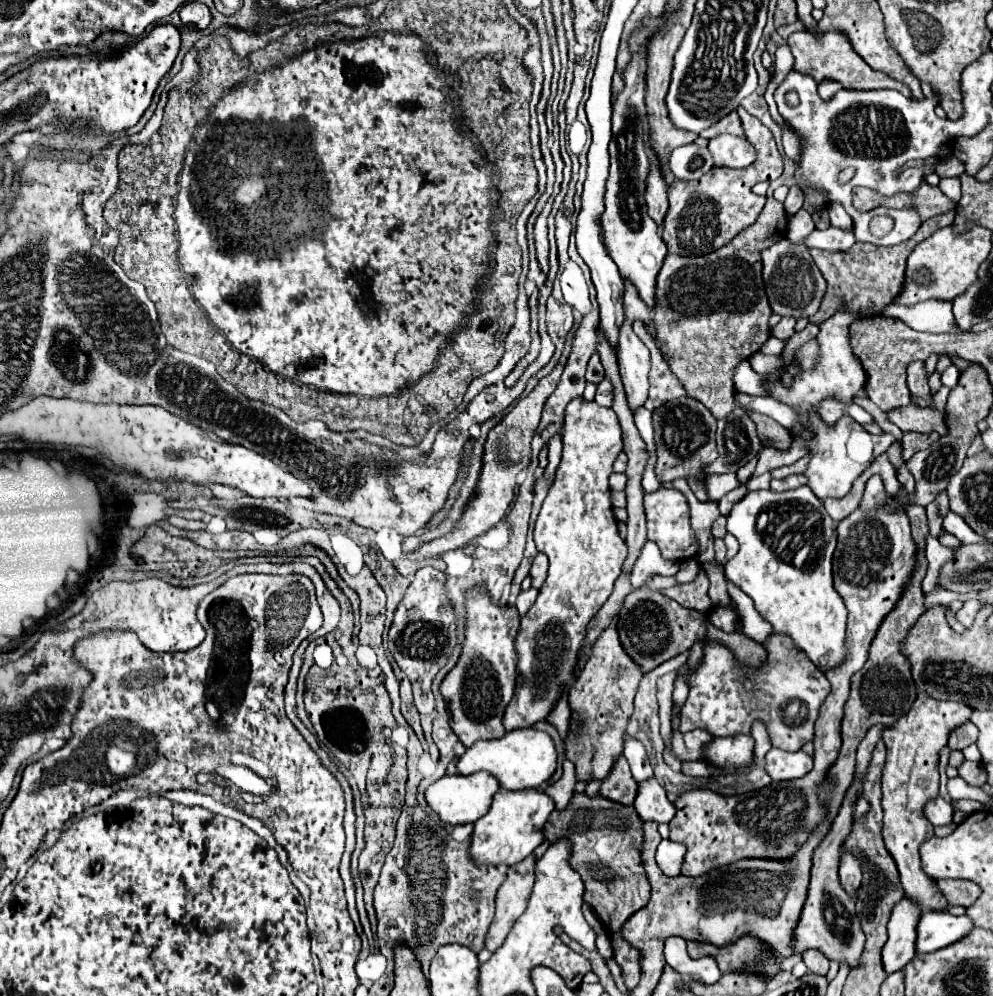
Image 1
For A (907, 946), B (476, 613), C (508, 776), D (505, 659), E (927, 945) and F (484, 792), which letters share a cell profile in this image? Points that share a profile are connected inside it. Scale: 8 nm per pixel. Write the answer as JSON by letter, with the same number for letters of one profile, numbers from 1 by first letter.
{"A":1,"B":2,"C":3,"D":2,"E":4,"F":5}

